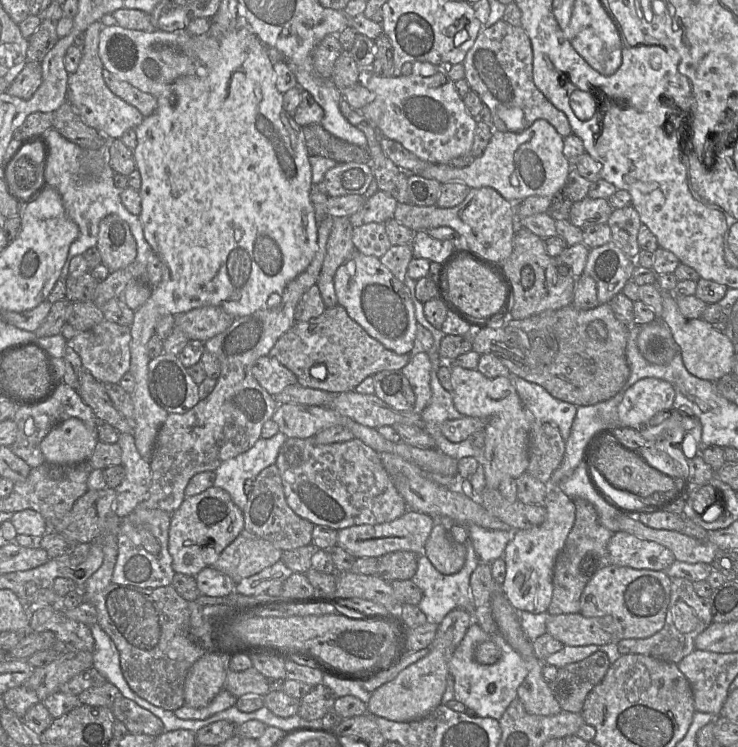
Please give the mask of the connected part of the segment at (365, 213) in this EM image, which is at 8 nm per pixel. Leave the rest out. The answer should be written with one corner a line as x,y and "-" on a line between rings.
377,191
365,201
359,211
349,216
349,221
353,227
371,222
385,223
394,218
397,204
397,200
389,194

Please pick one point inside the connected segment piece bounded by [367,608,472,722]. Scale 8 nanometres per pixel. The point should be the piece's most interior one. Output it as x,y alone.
417,690

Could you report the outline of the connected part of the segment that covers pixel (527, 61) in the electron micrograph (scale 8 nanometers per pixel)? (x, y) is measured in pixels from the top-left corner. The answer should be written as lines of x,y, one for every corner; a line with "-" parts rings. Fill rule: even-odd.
503,19
492,26
483,26
473,46
467,52
463,64
465,79
470,90
476,92
490,109
494,131
521,132
536,120
543,119
548,121
563,138
573,133
567,116
556,108
534,83
532,45
530,38
521,26
512,26

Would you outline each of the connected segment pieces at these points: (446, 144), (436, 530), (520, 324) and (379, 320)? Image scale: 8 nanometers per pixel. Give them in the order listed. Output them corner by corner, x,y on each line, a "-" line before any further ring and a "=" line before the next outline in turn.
414,62
411,75
398,77
381,77
369,70
362,70
363,82
360,83
374,93
375,99
360,111
361,114
378,129
382,137
399,142
418,158
430,164
450,164
453,159
471,153
477,127
477,120
468,113
463,98
448,75
447,66
=
435,522
425,543
423,554
444,575
459,572
465,564
467,555
465,545
451,538
448,527
449,525
442,525
441,522
=
599,304
597,307
589,310
577,309
573,305
570,305
558,310
547,310
524,319
517,320
511,318
501,325
474,331
472,350
478,354
494,355
505,367
507,367
510,374
540,385
556,399
572,403
576,406
589,406
612,398
626,383
630,375
630,368
626,359
627,338
628,327
615,316
610,304
=
355,251
336,271
334,289
338,304
371,337
397,354
413,353
417,349
417,320
410,291
375,256

